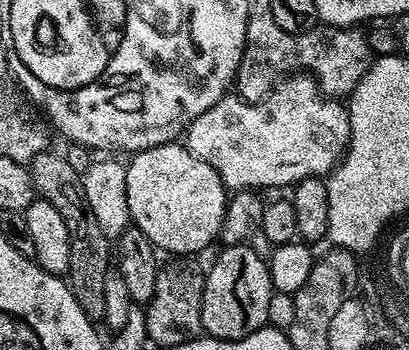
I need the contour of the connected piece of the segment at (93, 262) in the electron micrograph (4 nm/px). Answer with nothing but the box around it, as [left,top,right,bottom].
[28,151,111,323]

